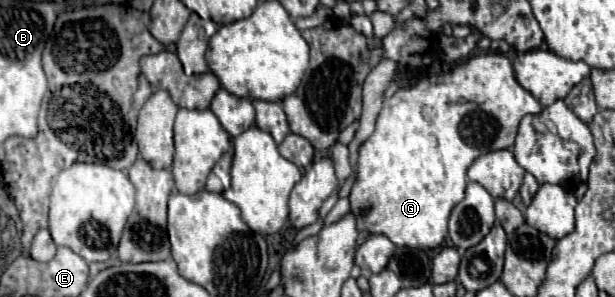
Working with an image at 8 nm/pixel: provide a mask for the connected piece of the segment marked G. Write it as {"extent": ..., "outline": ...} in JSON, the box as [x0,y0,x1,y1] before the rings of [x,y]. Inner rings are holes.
{"extent":[350,53,542,247],"outline":[[[500,53],[474,55],[466,63],[454,65],[444,75],[426,75],[420,83],[386,97],[374,133],[360,147],[358,175],[350,193],[350,207],[356,215],[360,215],[362,209],[368,209],[368,215],[360,215],[358,229],[384,235],[396,247],[440,247],[448,235],[450,211],[456,203],[460,203],[460,199],[464,199],[468,185],[466,171],[472,161],[490,151],[510,149],[514,145],[520,119],[528,113],[540,111],[542,105],[538,99],[516,81],[512,61]]]}

